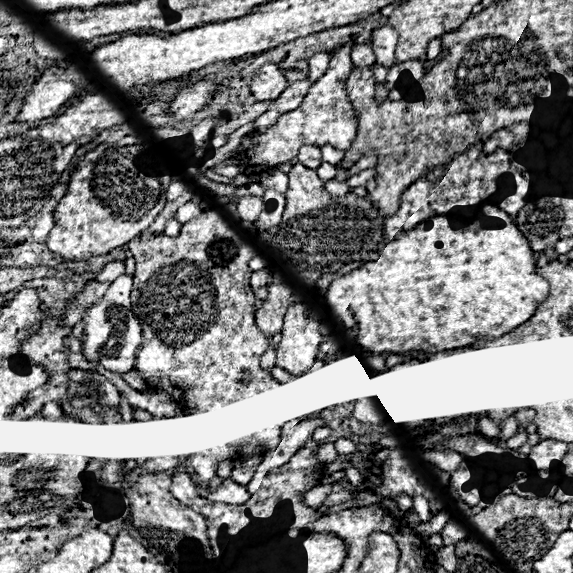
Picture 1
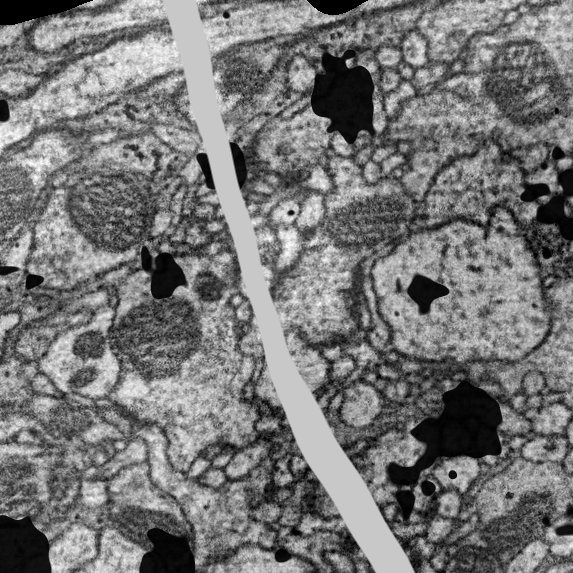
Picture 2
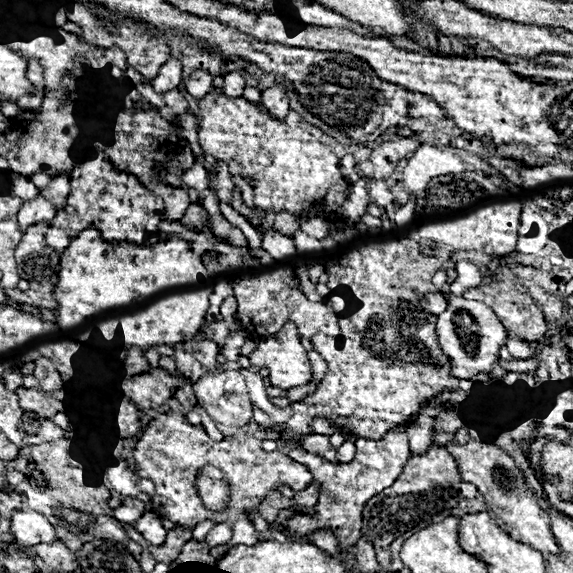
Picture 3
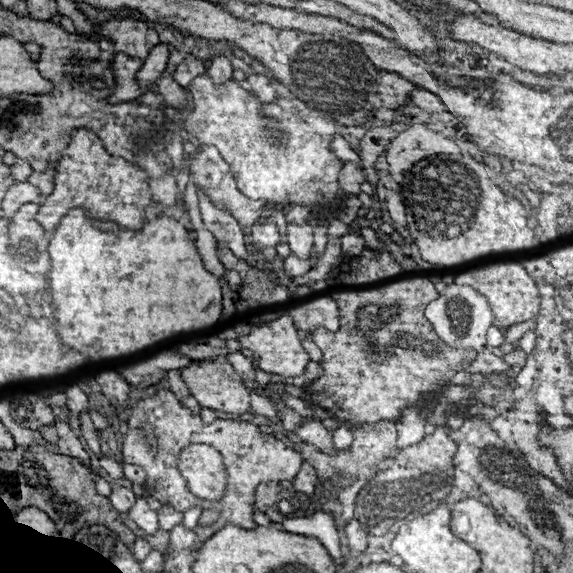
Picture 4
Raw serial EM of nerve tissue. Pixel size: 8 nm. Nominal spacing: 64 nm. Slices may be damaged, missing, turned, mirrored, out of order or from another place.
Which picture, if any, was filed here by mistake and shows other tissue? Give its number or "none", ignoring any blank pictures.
none

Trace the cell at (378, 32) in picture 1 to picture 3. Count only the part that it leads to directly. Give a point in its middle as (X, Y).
(168, 77)

